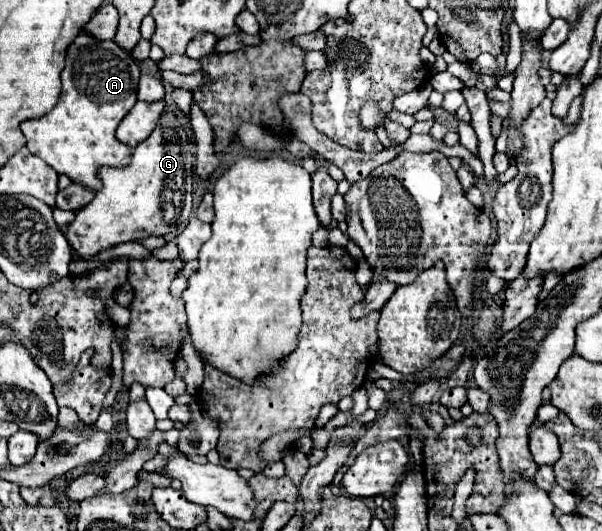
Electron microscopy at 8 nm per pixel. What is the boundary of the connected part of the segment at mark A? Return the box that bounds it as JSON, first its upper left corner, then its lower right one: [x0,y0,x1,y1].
[21,31,139,191]

